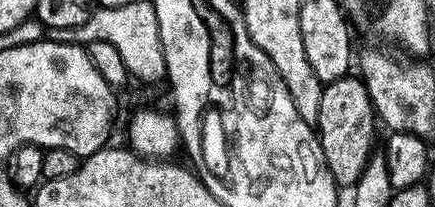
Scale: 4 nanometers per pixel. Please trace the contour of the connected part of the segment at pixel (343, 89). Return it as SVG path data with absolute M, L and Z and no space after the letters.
M350 74L324 85L320 90L322 92L317 100L315 131L321 142L323 158L338 186L356 185L369 157L374 155L373 139L377 136L377 128L379 129L379 121L367 94L367 86L364 80Z

